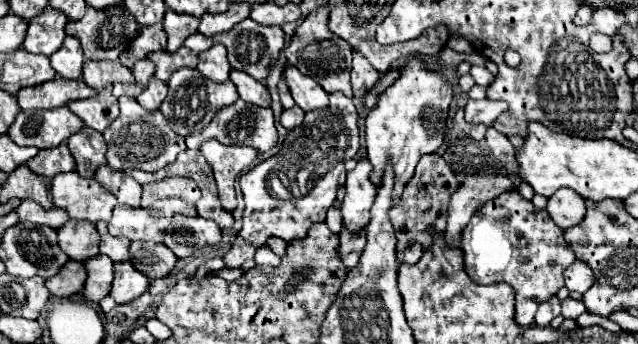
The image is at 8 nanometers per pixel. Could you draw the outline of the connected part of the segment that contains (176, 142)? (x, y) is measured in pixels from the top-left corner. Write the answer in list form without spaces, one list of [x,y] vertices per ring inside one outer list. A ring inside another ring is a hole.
[[[120,96],[118,102],[120,102],[120,116],[108,130],[104,130],[104,140],[108,144],[106,152],[108,166],[112,166],[114,170],[134,168],[144,172],[156,172],[166,164],[174,162],[176,156],[182,150],[186,150],[184,138],[178,136],[174,130],[170,130],[160,110],[146,112],[134,98],[128,96]]]

